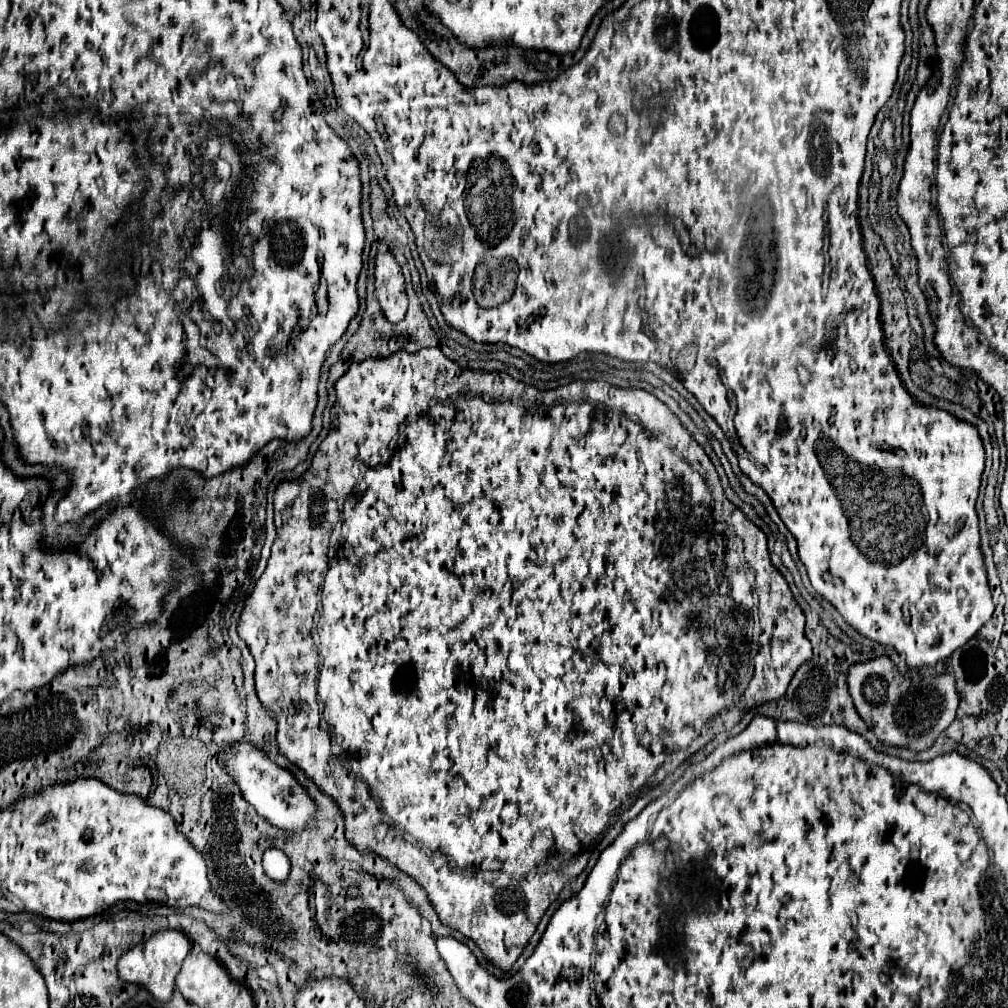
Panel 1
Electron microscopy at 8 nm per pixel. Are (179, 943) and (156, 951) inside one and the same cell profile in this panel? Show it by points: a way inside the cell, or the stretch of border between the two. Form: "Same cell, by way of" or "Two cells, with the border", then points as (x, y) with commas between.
Same cell, by way of (168, 940)

